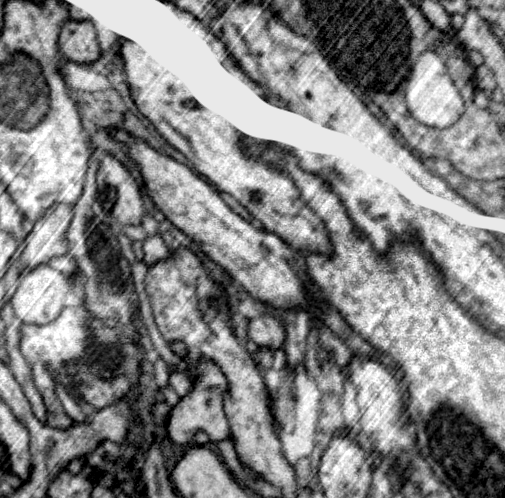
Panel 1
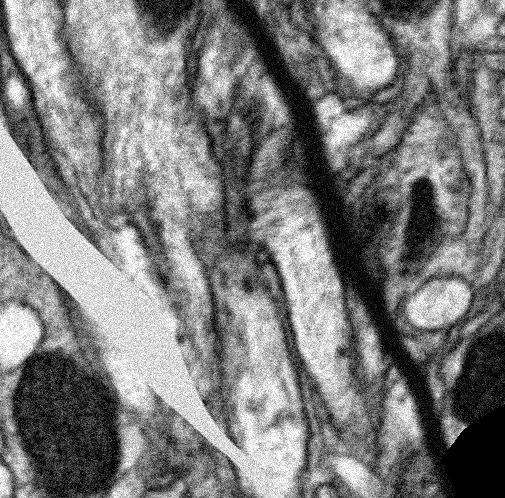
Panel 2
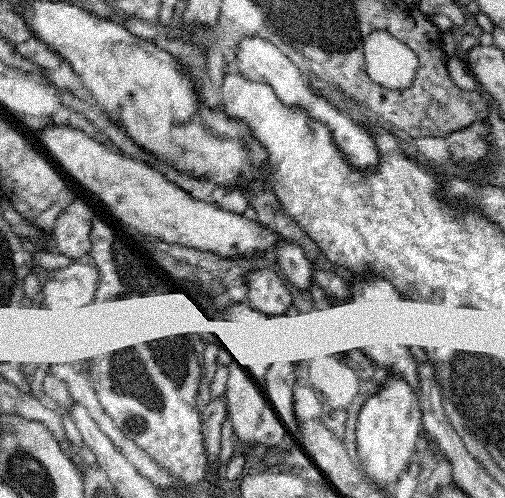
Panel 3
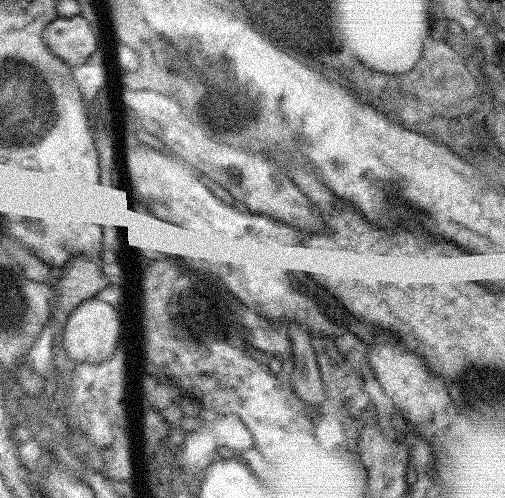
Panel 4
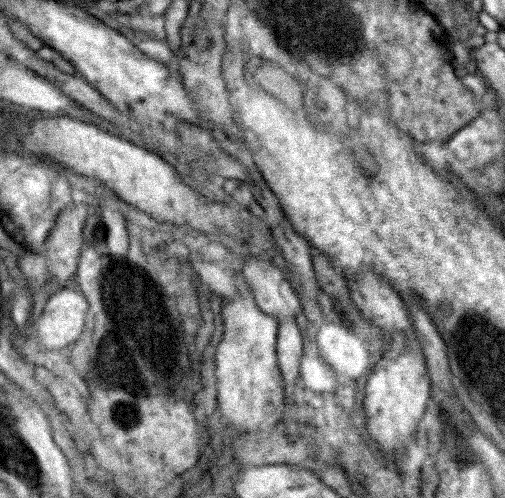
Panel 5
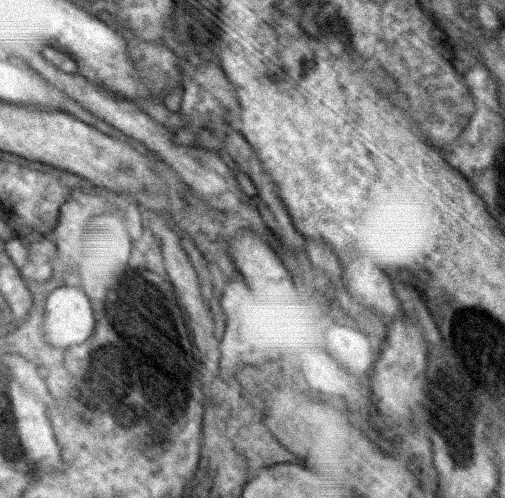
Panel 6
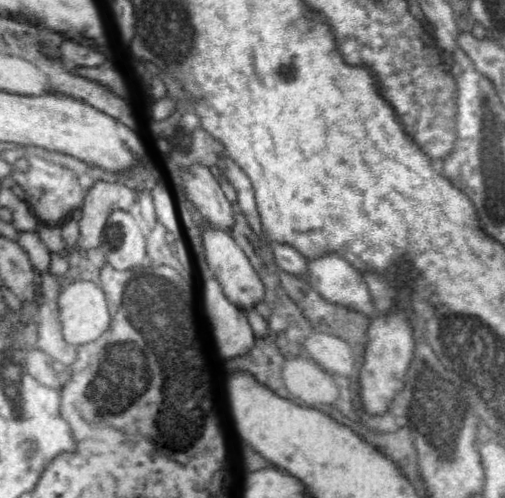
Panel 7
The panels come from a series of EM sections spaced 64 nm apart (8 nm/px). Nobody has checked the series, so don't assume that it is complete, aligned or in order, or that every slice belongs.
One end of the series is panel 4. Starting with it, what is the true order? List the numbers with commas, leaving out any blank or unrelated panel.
4, 1, 2, 3, 5, 6, 7

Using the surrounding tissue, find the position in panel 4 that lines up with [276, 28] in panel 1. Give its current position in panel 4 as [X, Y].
[200, 21]

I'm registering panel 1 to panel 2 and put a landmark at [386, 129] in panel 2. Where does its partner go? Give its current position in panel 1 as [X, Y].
[164, 420]

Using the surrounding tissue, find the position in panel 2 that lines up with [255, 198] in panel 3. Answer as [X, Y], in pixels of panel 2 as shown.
[247, 265]

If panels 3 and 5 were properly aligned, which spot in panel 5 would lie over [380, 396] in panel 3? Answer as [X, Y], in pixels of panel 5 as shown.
[387, 370]

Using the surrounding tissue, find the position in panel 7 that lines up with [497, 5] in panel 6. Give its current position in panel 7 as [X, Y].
[489, 7]

